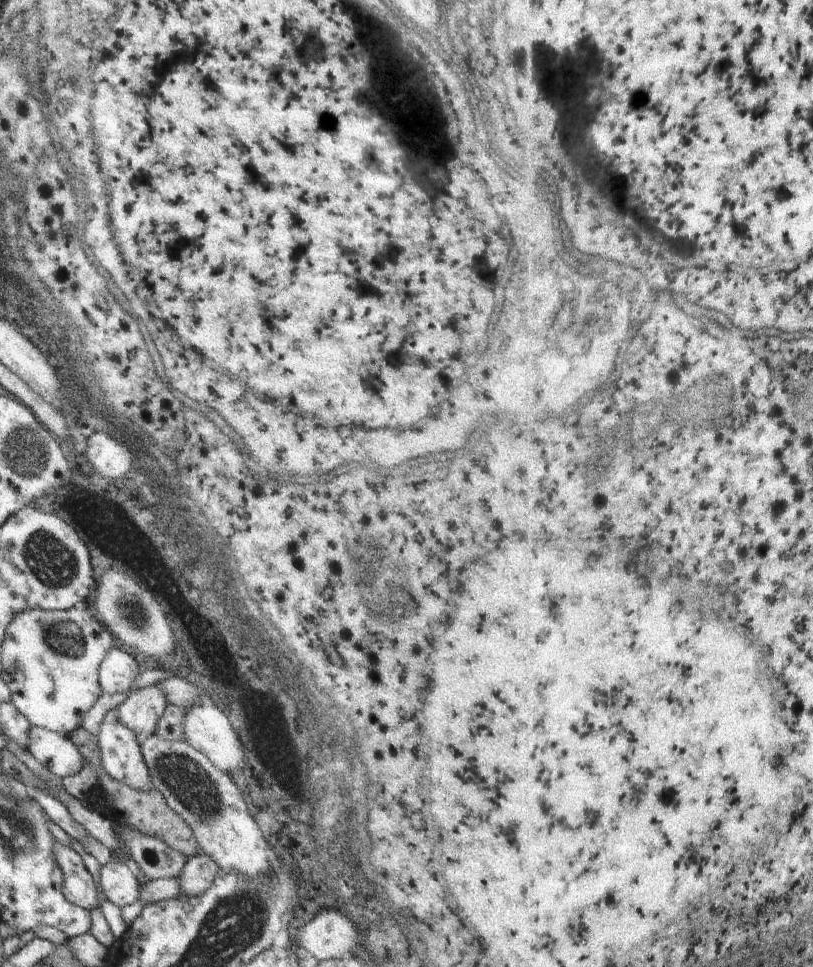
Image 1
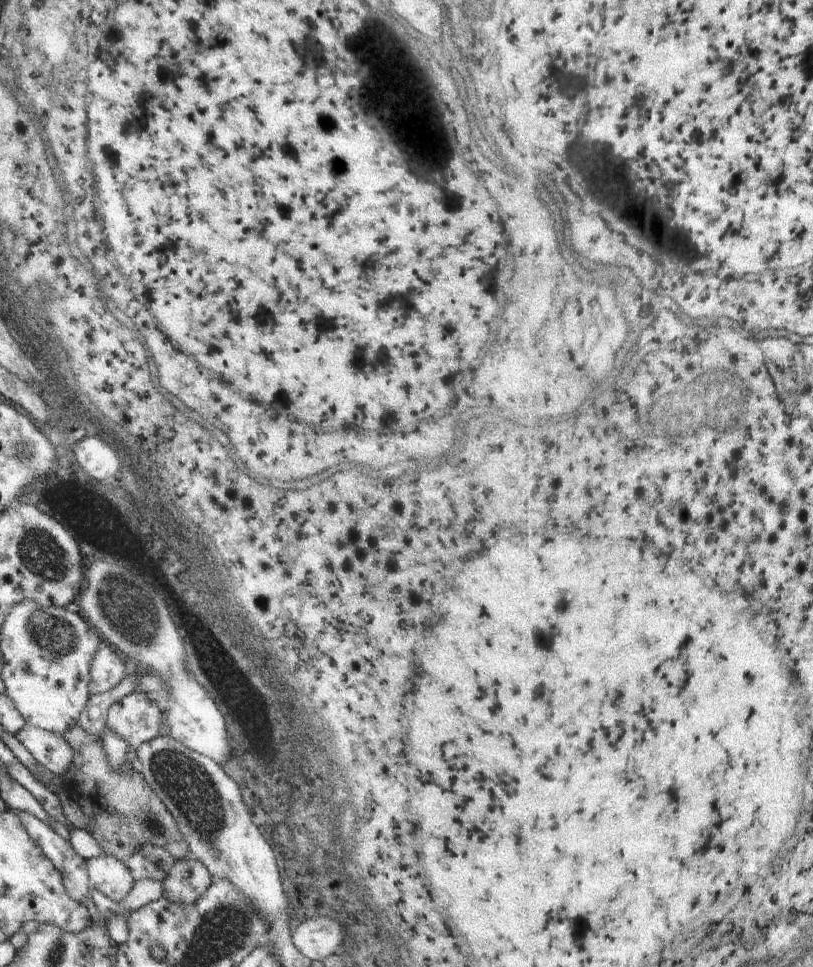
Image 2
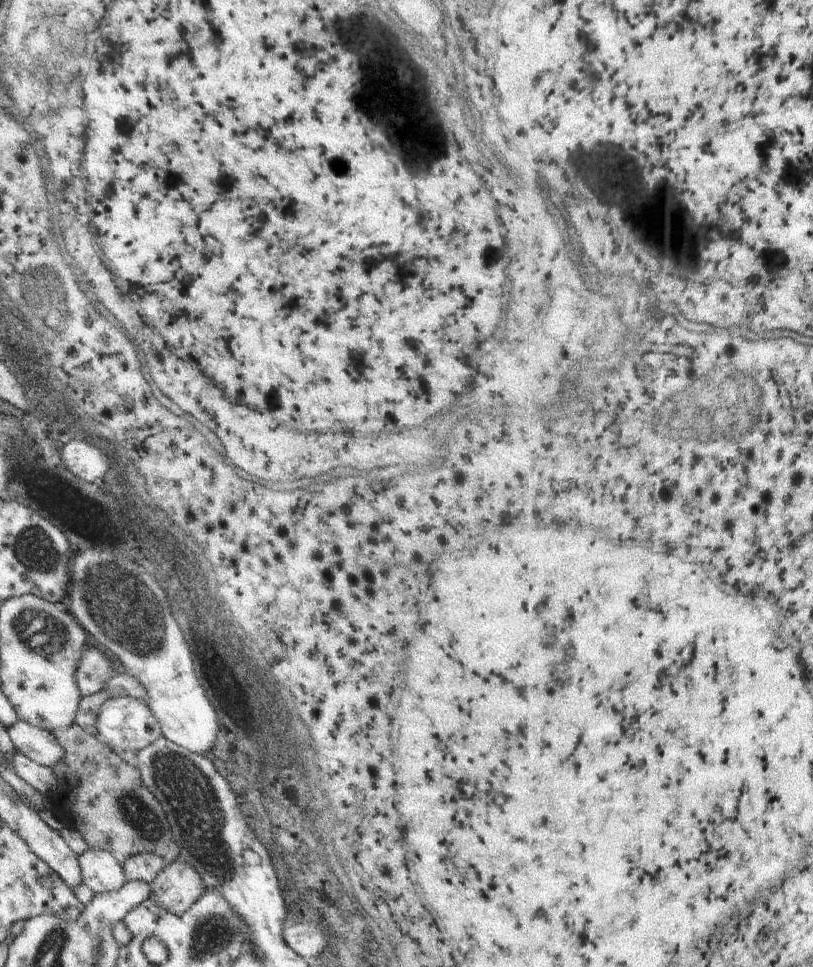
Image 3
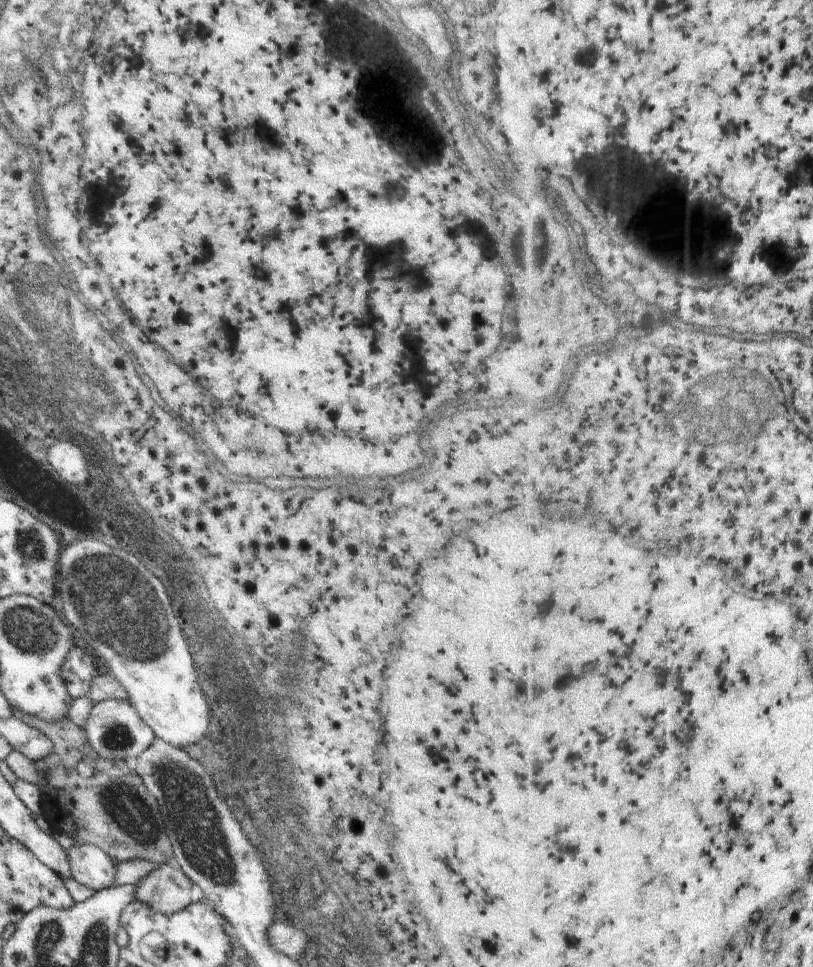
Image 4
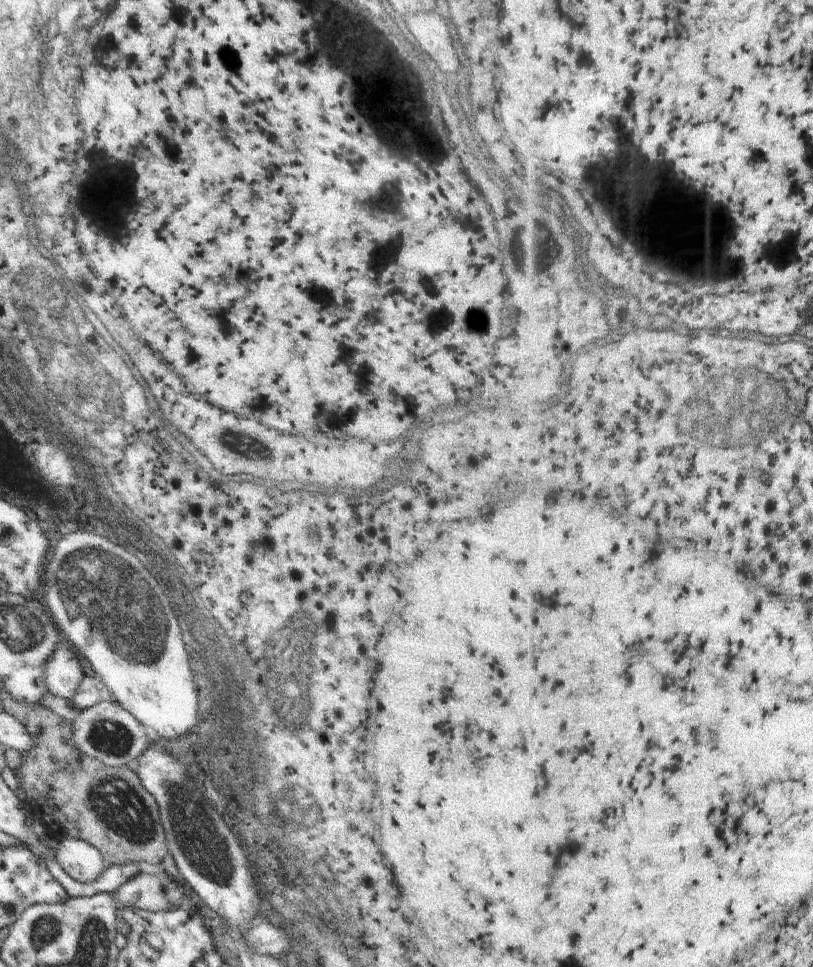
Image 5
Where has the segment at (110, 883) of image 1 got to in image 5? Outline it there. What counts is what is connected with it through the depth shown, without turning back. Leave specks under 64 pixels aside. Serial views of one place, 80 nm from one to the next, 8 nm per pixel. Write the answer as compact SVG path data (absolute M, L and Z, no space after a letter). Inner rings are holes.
M58 839L59 848L55 850L57 858L54 859L66 871L66 874L81 883L93 883L107 869L104 866L104 857L97 848L82 839Z

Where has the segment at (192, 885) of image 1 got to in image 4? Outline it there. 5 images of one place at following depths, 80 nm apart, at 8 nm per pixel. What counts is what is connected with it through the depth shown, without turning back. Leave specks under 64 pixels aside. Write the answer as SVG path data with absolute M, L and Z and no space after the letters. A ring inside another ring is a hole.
M160 866L136 885L136 901L165 915L177 913L192 903L193 882L180 867Z

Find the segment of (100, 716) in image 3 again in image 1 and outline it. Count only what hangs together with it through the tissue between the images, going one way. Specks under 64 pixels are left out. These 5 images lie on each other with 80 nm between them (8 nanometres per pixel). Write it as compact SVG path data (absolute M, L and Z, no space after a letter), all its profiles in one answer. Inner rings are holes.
M158 686L144 687L130 693L116 710L119 723L124 723L137 738L153 736L156 723L169 705L165 692Z

